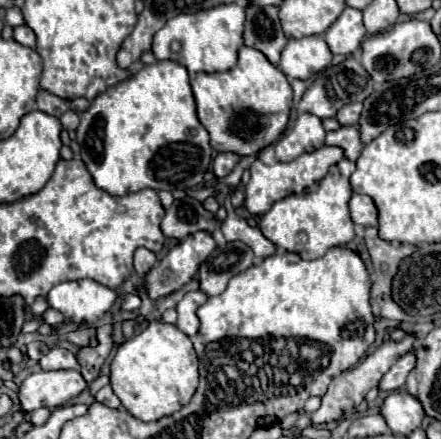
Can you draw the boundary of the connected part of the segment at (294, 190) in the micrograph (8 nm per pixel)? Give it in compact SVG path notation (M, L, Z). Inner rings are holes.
M321 147L321 149L313 151L313 153L303 153L293 161L275 163L275 165L265 165L263 161L255 159L251 163L251 167L249 167L251 179L245 185L245 207L247 207L247 211L253 213L253 215L267 213L269 207L275 201L281 201L287 195L299 195L307 187L311 187L315 181L321 181L327 175L329 167L335 165L337 161L341 161L341 159L343 159L343 155L341 155L339 147Z

